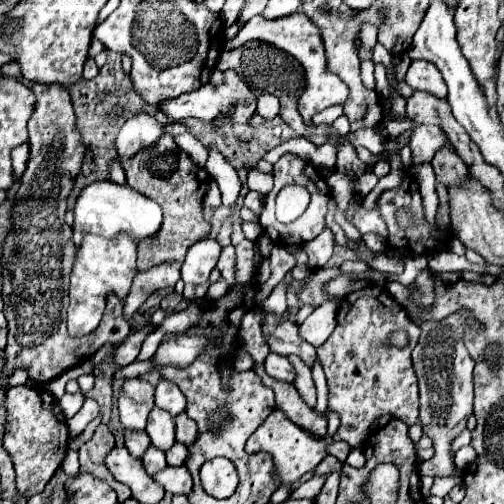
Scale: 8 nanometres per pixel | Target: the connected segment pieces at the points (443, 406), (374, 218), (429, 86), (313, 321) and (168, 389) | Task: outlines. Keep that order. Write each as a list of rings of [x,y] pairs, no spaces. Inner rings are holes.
[[[456,311],[442,321],[418,325],[422,327],[422,335],[412,351],[412,361],[420,387],[420,425],[424,429],[424,435],[432,439],[434,447],[434,457],[420,465],[420,475],[450,477],[458,471],[450,445],[466,429],[466,421],[472,415],[474,361],[464,347],[464,333],[468,329],[484,331],[484,323],[478,321],[472,311]]]
[[[360,207],[360,209],[356,211],[352,223],[354,223],[354,227],[356,227],[360,233],[378,233],[378,235],[382,235],[384,239],[388,237],[386,225],[384,225],[384,221],[382,221],[382,217],[380,217],[380,213],[378,213],[376,209],[364,211],[364,209]]]
[[[426,59],[412,61],[412,65],[410,65],[408,73],[406,73],[406,83],[412,89],[430,91],[432,95],[446,97],[446,83],[444,83],[440,71],[436,69],[434,63],[430,63]]]
[[[324,301],[314,313],[300,325],[300,337],[308,341],[314,347],[320,347],[328,335],[332,335],[336,327],[336,311],[338,311],[338,301]]]
[[[162,379],[156,385],[156,407],[168,411],[172,417],[180,415],[186,411],[186,399],[184,393],[176,387],[176,383]]]

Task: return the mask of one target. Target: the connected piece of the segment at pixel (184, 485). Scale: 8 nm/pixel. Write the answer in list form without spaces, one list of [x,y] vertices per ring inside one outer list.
[[[166,467],[160,475],[154,475],[154,481],[172,495],[188,495],[192,491],[192,475],[186,467]]]

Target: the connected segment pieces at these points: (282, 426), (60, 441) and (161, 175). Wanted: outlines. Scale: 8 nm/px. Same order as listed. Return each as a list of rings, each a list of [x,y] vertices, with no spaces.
[[[274,409],[268,419],[250,435],[250,439],[246,441],[246,451],[248,453],[270,453],[272,461],[274,461],[274,473],[278,477],[278,487],[284,485],[292,485],[296,483],[304,473],[312,471],[324,457],[326,457],[326,449],[332,443],[332,437],[318,437],[306,429],[302,429],[300,425],[292,423],[282,411]]]
[[[18,385],[6,391],[4,395],[6,425],[4,425],[4,449],[12,457],[16,469],[16,489],[28,501],[32,495],[44,491],[50,477],[62,465],[62,459],[68,451],[68,425],[60,405],[50,393],[36,391],[28,385]]]
[[[182,121],[164,125],[164,133],[160,139],[152,145],[148,145],[144,151],[136,153],[132,159],[122,161],[122,167],[126,171],[126,183],[140,191],[144,197],[156,201],[164,211],[164,221],[160,225],[160,231],[152,235],[150,239],[140,241],[138,245],[138,271],[148,271],[154,265],[160,265],[164,261],[184,261],[184,255],[188,247],[210,233],[210,225],[202,217],[202,199],[208,191],[210,175],[204,167],[196,165],[190,155],[180,149],[174,141],[176,135],[186,133],[188,127]]]

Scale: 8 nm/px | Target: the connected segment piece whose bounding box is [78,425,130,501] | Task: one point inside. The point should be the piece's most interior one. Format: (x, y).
(92, 454)

